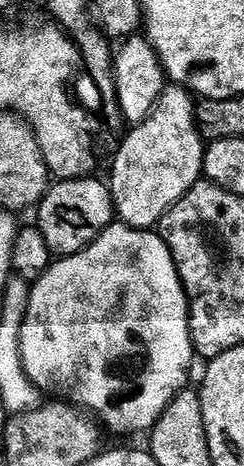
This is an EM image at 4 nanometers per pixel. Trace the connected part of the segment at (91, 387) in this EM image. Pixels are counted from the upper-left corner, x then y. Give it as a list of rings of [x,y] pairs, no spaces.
[[[112,222],[93,241],[84,252],[56,259],[42,278],[34,281],[31,296],[27,300],[27,313],[21,326],[21,358],[25,366],[25,374],[40,393],[48,392],[48,397],[70,402],[88,413],[94,414],[98,408],[103,408],[115,396],[123,400],[123,414],[127,414],[127,422],[139,422],[151,429],[161,418],[161,414],[173,402],[173,398],[188,387],[187,371],[191,368],[191,359],[196,359],[195,343],[191,341],[191,313],[187,303],[187,291],[179,280],[179,271],[171,251],[158,231],[146,228],[130,228],[122,222]]]

